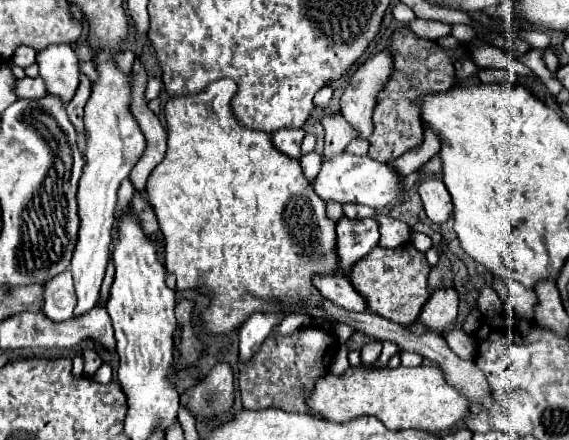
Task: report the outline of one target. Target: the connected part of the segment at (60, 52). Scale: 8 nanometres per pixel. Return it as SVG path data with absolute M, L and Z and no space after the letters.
M53 44L37 54L39 76L45 80L47 94L69 102L79 86L77 56L69 44Z

